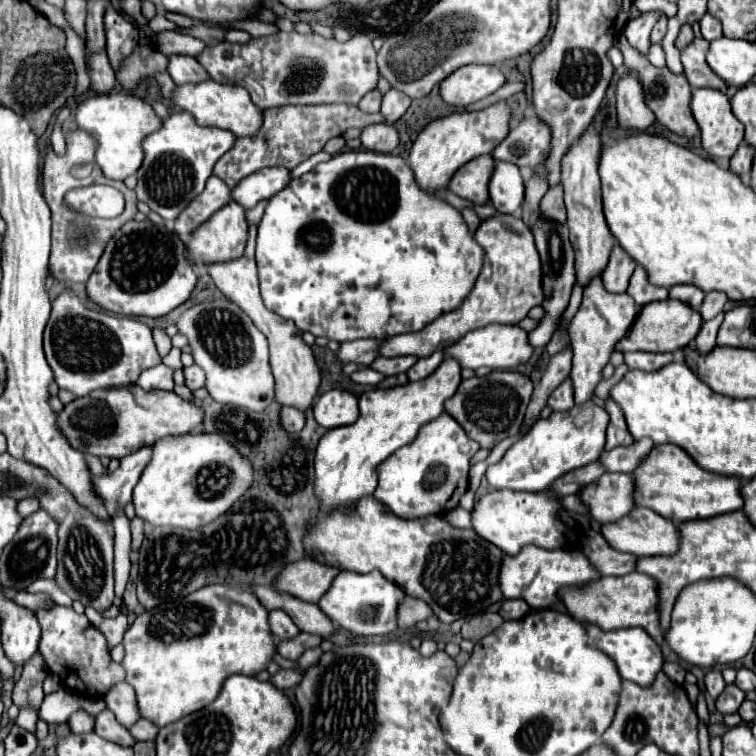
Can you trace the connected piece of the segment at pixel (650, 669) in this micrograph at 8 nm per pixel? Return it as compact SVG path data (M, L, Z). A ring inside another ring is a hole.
M586 625L586 631L588 631L588 643L590 645L596 645L600 651L604 651L610 659L614 659L616 667L618 667L618 673L622 679L628 679L640 687L648 687L654 683L658 671L662 671L662 665L664 665L664 655L658 647L658 643L644 631L644 629L638 629L638 627L632 627L632 629L616 629L616 631L602 631L598 629L596 625Z

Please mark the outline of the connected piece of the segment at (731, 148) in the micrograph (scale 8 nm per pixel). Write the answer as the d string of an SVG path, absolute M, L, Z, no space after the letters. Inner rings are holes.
M694 89L692 113L702 131L702 147L716 159L730 159L744 141L744 125L730 111L726 93Z

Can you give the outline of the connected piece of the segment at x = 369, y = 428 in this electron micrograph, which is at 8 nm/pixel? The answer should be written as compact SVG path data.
M446 357L442 365L422 381L408 381L406 385L362 393L358 421L330 429L318 443L314 467L320 509L346 509L352 507L354 501L372 495L376 489L376 467L396 449L412 443L424 423L442 415L444 401L456 393L462 381L460 371L460 363L454 357Z

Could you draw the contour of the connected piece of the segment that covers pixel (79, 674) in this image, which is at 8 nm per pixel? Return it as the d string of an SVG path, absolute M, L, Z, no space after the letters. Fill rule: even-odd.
M56 605L50 611L36 611L36 617L42 627L38 651L44 657L48 671L58 675L66 689L80 695L104 697L112 685L124 681L124 667L112 661L106 637L86 619L86 615L78 615L72 607Z

